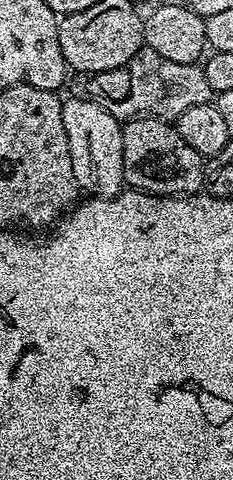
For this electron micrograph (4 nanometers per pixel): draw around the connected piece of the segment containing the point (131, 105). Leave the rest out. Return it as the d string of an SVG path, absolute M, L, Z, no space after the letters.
M144 46L129 59L128 72L126 88L122 90L121 97L111 104L113 115L122 122L135 120L138 116L154 116L156 120L175 122L183 114L183 110L208 104L215 96L200 63L170 62L168 58L155 54L155 50Z

